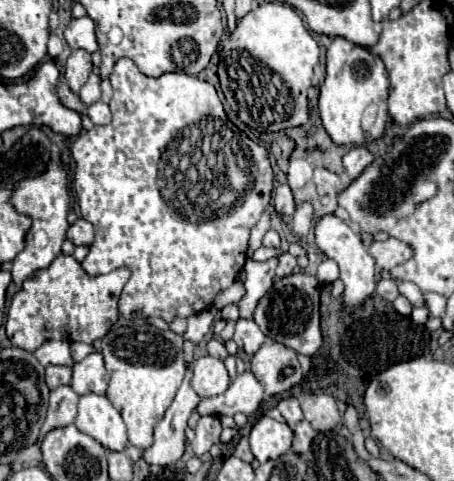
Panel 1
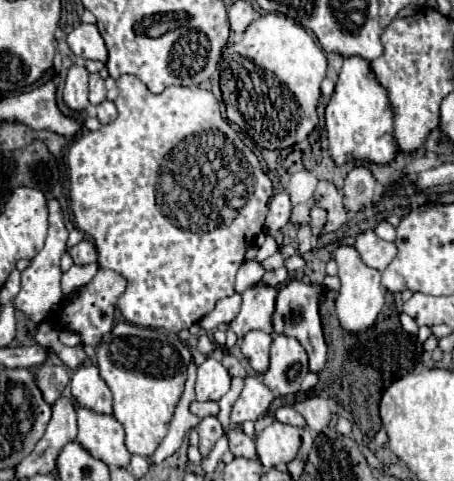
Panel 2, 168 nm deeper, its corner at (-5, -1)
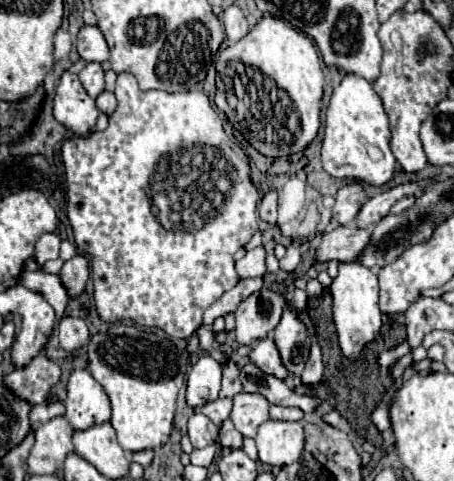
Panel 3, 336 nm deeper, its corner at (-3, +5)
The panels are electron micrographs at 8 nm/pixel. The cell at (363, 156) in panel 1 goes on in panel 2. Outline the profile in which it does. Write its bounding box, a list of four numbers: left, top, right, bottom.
[343,165,387,211]

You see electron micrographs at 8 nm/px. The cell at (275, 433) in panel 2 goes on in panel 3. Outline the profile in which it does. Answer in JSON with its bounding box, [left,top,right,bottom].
[255,421,303,465]

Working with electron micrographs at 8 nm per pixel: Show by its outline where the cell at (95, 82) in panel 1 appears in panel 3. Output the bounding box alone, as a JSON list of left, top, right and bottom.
[79,63,105,97]

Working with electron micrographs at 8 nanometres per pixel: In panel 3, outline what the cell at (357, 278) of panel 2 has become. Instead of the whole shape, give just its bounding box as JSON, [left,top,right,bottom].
[329,263,381,359]

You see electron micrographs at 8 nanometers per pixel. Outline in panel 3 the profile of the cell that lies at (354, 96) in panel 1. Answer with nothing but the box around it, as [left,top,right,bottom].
[321,73,399,185]

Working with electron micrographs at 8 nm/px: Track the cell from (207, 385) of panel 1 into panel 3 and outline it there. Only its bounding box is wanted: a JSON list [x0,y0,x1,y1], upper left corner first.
[187,355,221,409]

